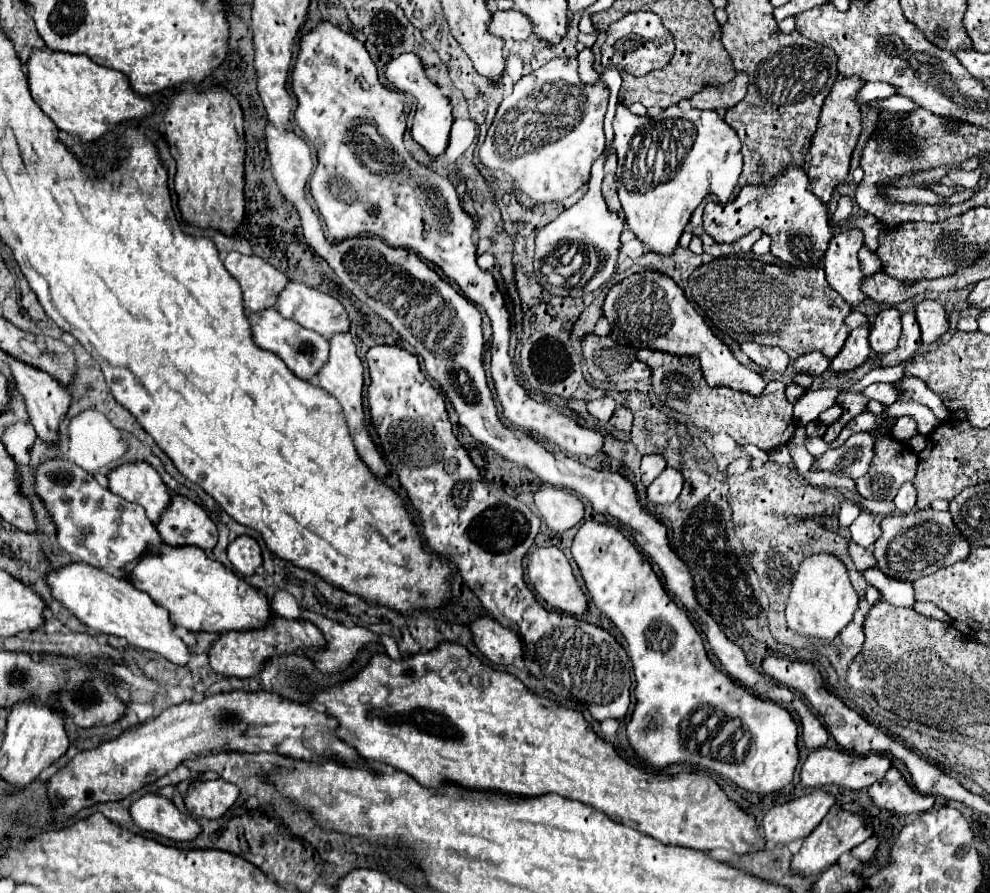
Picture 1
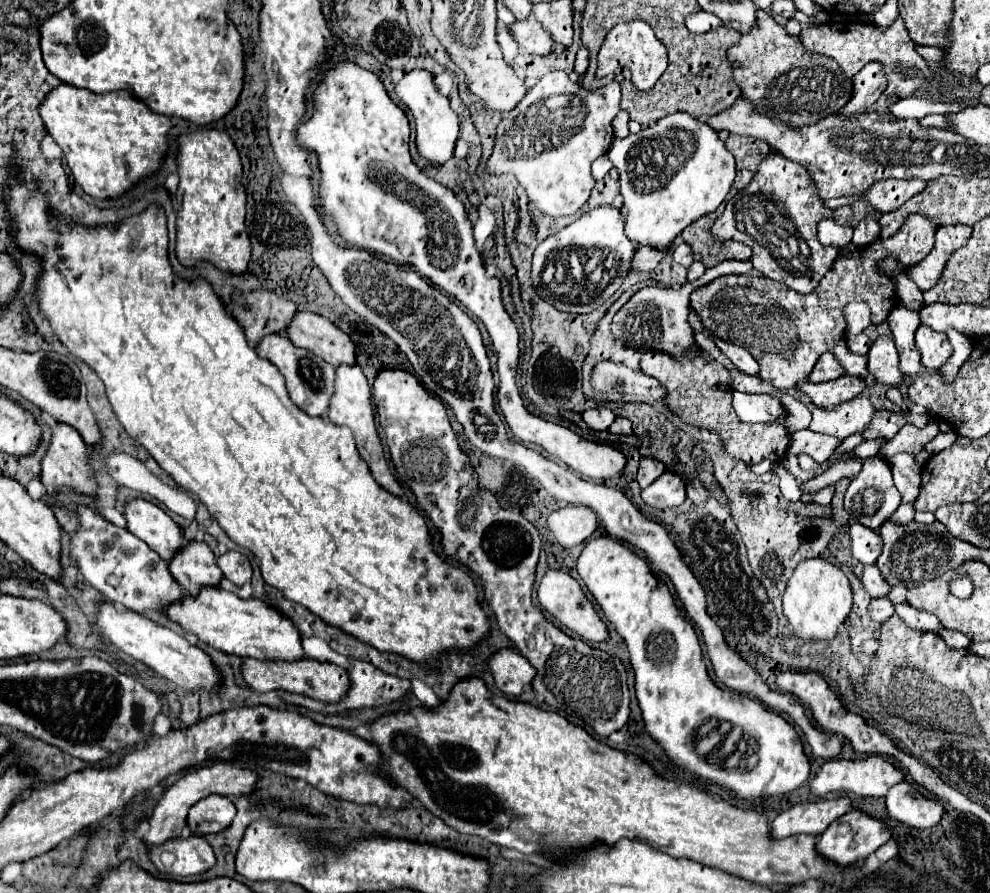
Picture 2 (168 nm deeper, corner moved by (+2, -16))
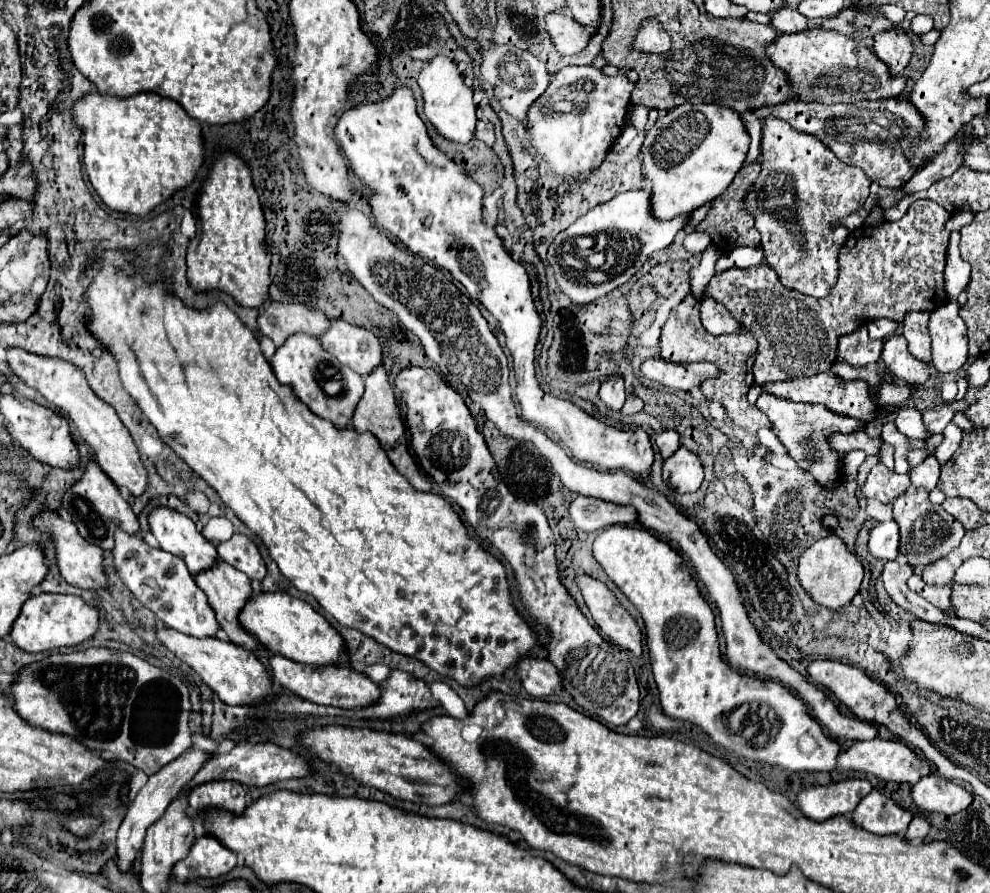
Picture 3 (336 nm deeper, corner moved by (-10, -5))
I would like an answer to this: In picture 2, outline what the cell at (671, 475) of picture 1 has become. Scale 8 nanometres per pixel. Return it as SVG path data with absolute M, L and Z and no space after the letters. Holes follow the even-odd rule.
M665 472L643 490L643 500L655 508L675 508L685 500L685 480L679 472Z

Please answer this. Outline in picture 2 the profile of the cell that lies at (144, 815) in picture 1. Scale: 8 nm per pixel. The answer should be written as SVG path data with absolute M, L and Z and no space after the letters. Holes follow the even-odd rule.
M201 836L169 840L161 846L151 848L151 862L161 874L169 876L191 876L201 874L215 866L213 848Z

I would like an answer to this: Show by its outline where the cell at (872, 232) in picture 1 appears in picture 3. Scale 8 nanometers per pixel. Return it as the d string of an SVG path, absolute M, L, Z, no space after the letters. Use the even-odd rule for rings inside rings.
M893 27L889 31L881 31L875 35L873 53L889 67L891 77L901 75L901 71L907 67L911 59L911 51L911 37L901 27Z

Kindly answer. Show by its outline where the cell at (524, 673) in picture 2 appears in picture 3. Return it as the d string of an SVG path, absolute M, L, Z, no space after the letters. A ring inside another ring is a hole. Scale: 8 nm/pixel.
M521 657L521 661L517 663L515 669L521 679L521 685L535 699L549 697L555 689L561 687L561 677L547 659Z

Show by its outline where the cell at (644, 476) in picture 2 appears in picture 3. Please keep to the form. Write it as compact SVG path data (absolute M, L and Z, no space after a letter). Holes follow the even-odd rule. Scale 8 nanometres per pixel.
M663 431L663 433L659 433L657 439L655 439L655 443L657 443L657 449L659 449L659 453L661 453L663 459L669 459L669 455L673 455L681 447L679 433L675 433L675 431Z

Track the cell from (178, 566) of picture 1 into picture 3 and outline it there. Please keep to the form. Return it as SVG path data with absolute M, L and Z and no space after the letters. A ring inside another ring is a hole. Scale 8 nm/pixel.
M255 591L239 613L241 627L253 635L261 647L269 649L273 655L285 655L287 659L313 665L339 663L339 655L345 649L341 635L321 617L309 603L291 597L289 593L261 593Z

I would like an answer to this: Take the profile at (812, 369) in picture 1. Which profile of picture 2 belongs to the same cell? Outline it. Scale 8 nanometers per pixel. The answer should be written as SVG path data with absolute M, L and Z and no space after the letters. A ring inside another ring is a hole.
M825 352L825 354L817 360L813 372L809 374L809 382L837 380L837 378L841 378L841 376L845 376L845 374L847 374L847 370L845 370L845 368L841 366L841 362L833 356L833 352Z

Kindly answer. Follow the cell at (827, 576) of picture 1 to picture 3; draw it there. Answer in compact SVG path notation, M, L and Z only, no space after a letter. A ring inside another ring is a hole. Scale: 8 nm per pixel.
M825 537L821 541L815 541L809 549L805 549L805 553L799 559L797 577L805 593L817 605L837 611L849 605L851 599L859 593L861 581L863 581L863 565L853 553L849 553L849 549L839 537Z

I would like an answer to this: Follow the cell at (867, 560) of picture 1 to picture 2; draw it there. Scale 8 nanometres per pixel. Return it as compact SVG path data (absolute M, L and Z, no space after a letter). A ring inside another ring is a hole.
M865 566L863 568L861 582L867 588L867 592L871 594L871 598L885 598L891 590L891 586L885 582L885 578L881 576L881 572L875 566Z

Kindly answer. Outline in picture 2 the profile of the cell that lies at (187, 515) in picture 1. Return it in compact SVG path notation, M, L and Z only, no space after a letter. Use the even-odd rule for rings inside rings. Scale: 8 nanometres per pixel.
M189 542L171 560L169 570L173 578L183 586L189 596L197 596L205 586L219 586L221 570L215 564L215 556L205 542Z

